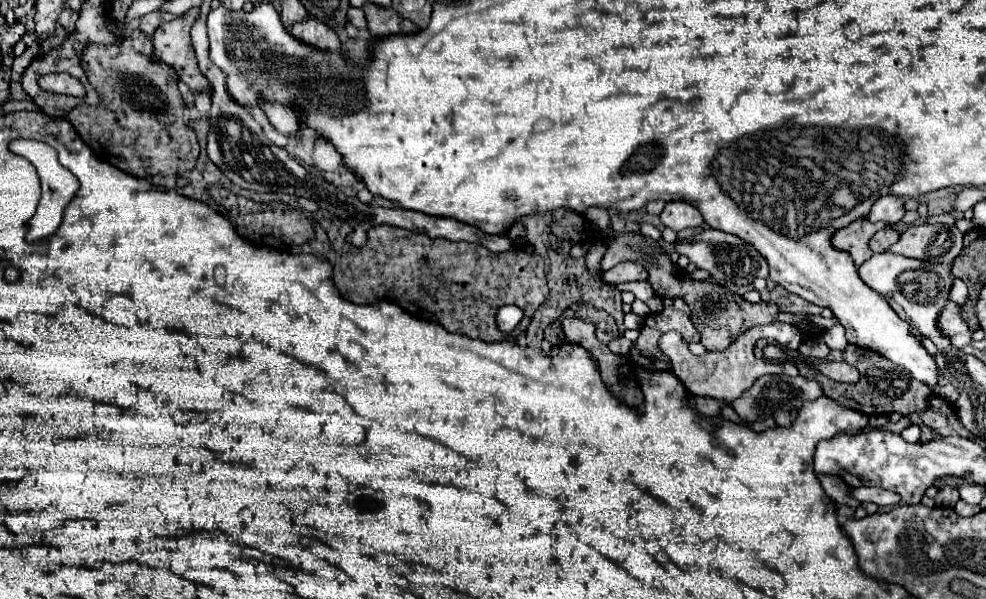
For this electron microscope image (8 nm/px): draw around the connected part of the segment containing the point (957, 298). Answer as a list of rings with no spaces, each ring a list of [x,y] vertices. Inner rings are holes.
[[[955,279],[953,283],[953,289],[949,293],[949,299],[959,303],[959,305],[965,305],[969,301],[969,295],[967,295],[967,285],[961,281],[961,279]]]

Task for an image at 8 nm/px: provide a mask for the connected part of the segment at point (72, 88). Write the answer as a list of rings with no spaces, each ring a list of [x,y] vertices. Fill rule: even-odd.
[[[47,73],[39,77],[39,87],[51,93],[63,93],[73,97],[85,97],[85,89],[79,83],[79,79],[67,75],[67,73]]]

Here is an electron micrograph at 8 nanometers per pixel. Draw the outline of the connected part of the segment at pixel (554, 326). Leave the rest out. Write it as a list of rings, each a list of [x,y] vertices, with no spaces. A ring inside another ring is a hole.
[[[557,319],[555,323],[551,323],[547,329],[545,329],[545,339],[551,343],[551,345],[559,345],[563,343],[563,331],[561,331],[561,319]]]

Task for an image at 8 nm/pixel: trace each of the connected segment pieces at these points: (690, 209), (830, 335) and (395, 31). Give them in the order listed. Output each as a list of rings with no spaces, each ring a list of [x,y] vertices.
[[[669,201],[663,209],[663,213],[659,215],[659,219],[665,227],[671,227],[675,231],[687,229],[687,227],[697,227],[703,223],[699,209],[685,201]]]
[[[835,323],[833,327],[829,329],[823,329],[821,331],[821,337],[823,341],[829,345],[829,349],[839,349],[843,351],[847,347],[847,339],[845,339],[845,331],[843,331],[843,325]]]
[[[373,3],[363,7],[367,15],[367,25],[373,37],[391,37],[391,35],[411,35],[417,33],[419,27],[403,17],[399,17],[393,9],[381,9]]]

